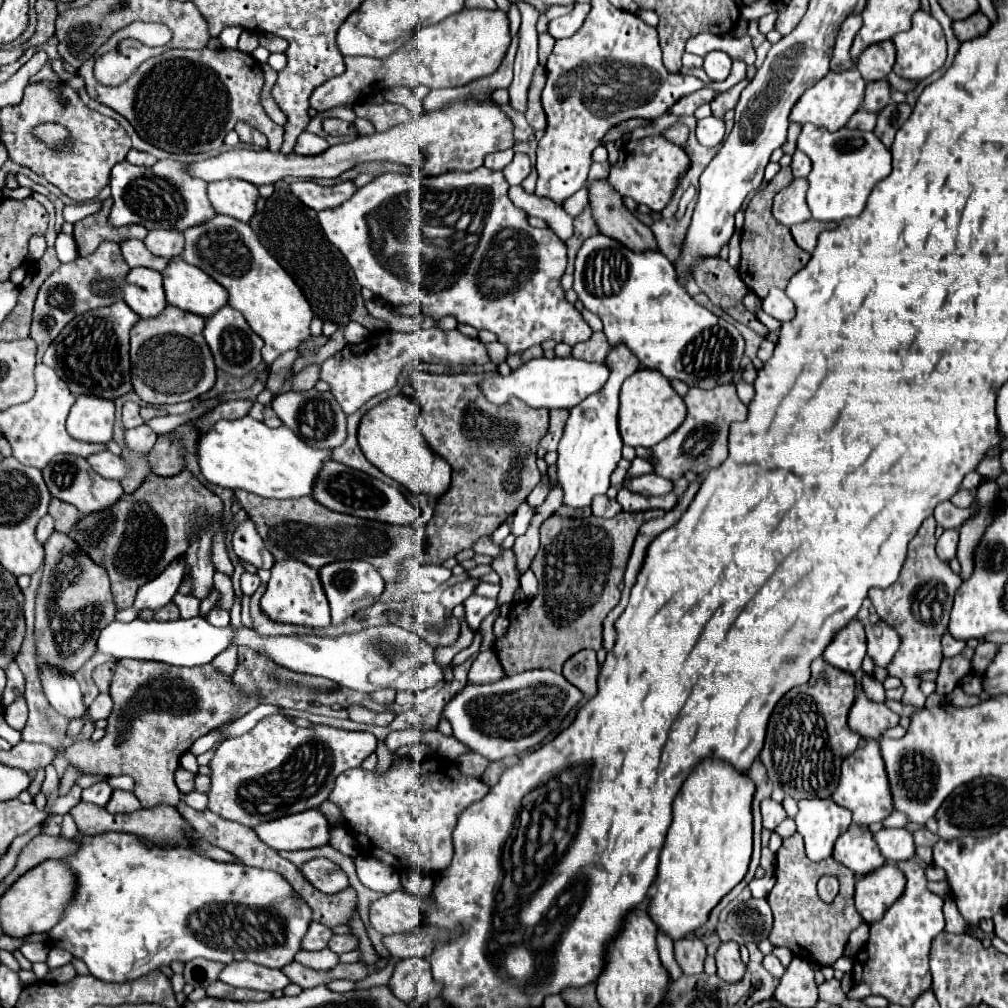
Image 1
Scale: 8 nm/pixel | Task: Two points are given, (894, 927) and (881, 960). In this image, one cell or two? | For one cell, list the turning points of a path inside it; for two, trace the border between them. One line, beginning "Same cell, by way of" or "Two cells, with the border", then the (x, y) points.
Same cell, by way of (891, 944)

